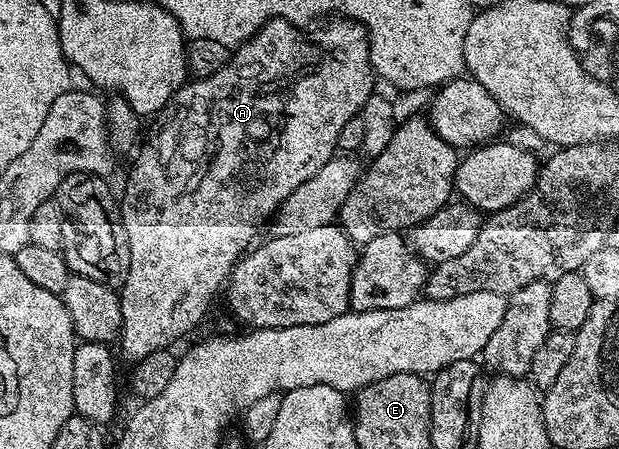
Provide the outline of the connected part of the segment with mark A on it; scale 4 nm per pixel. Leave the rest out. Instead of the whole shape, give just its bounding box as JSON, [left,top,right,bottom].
[119,17,375,363]

